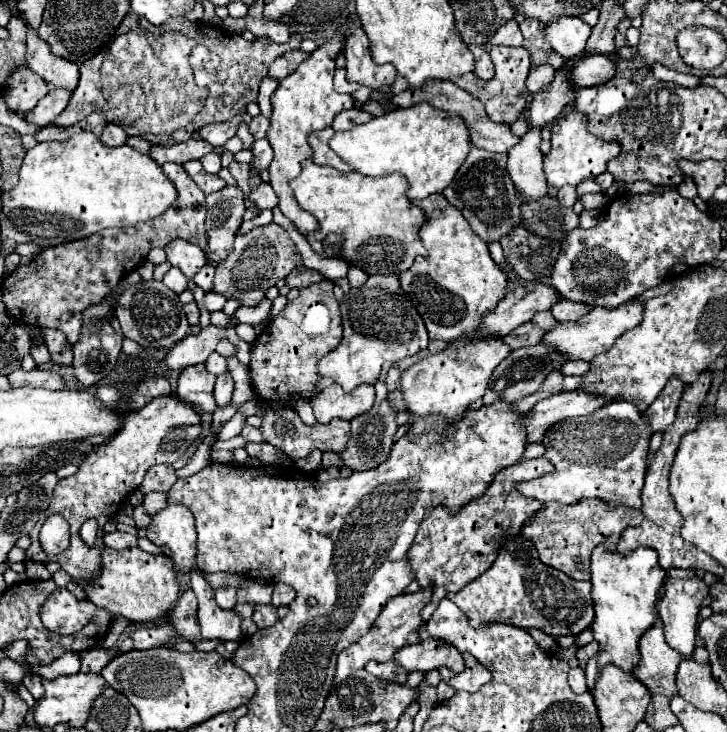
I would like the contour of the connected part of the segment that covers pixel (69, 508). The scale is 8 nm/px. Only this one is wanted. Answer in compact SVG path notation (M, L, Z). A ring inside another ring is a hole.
M172 394L160 396L148 402L142 410L126 414L124 426L116 434L116 438L112 438L112 442L104 446L92 448L92 452L88 452L84 462L80 464L78 474L62 478L56 484L56 514L62 514L66 518L66 522L70 524L70 532L72 532L68 550L60 556L44 554L42 548L38 546L38 532L42 526L42 522L38 522L34 530L30 532L32 546L26 550L26 556L28 558L32 556L34 560L44 562L44 564L50 560L56 560L60 568L66 570L74 578L74 582L84 582L84 580L94 578L94 570L100 570L100 552L104 548L104 542L102 542L104 524L120 510L120 504L126 500L126 496L142 484L146 472L152 466L172 464L186 454L186 450L202 434L200 424L202 424L200 414L192 406L188 406L186 402L180 402ZM88 518L98 520L98 536L92 548L86 546L84 540L80 538L80 526Z

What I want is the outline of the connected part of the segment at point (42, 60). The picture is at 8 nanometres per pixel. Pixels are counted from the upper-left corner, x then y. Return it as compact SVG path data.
M28 26L28 68L42 76L54 88L72 92L78 84L78 66L74 62L62 60L50 54L50 46L38 38L36 30Z

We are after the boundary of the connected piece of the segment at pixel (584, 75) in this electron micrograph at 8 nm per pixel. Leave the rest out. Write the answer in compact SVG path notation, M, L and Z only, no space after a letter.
M586 56L572 64L570 80L576 86L598 86L612 80L616 74L616 62L606 56Z

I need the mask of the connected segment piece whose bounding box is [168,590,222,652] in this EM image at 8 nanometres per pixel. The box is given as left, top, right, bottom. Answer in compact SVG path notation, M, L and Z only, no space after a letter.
M186 590L180 596L176 606L168 614L168 622L182 638L190 640L198 652L212 652L218 644L222 644L220 640L200 638L200 632L196 632L196 594L192 590Z

